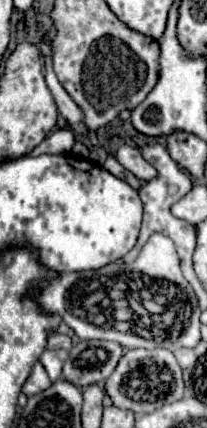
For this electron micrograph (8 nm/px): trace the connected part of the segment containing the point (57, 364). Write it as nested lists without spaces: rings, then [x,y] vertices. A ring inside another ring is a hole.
[[[46,349],[42,355],[40,355],[40,363],[44,365],[44,369],[48,371],[48,375],[50,375],[50,379],[52,381],[56,381],[56,379],[60,379],[60,375],[62,375],[62,365],[64,365],[64,353],[62,351],[50,351],[50,349]]]

